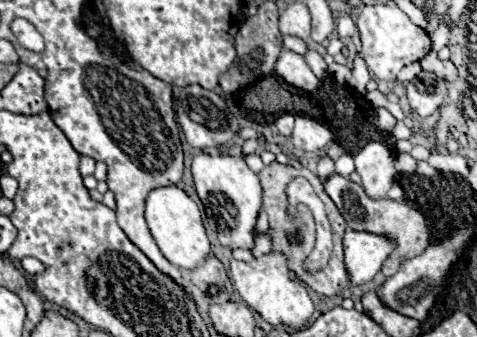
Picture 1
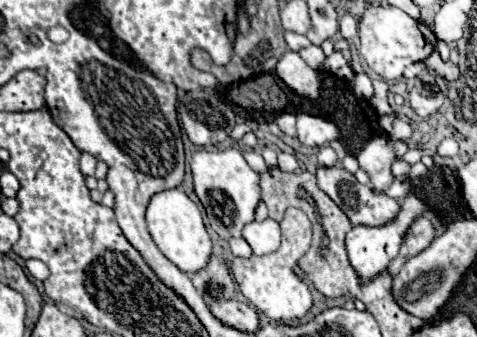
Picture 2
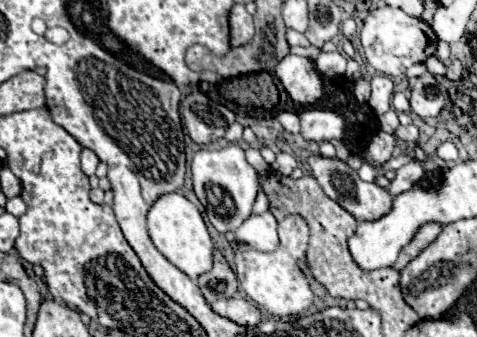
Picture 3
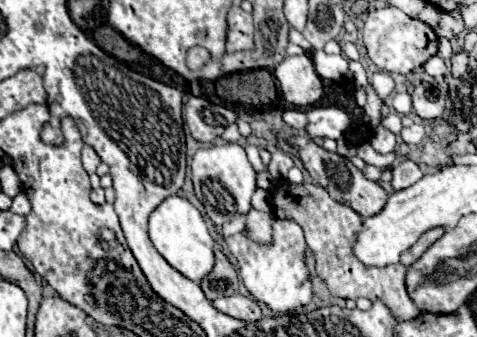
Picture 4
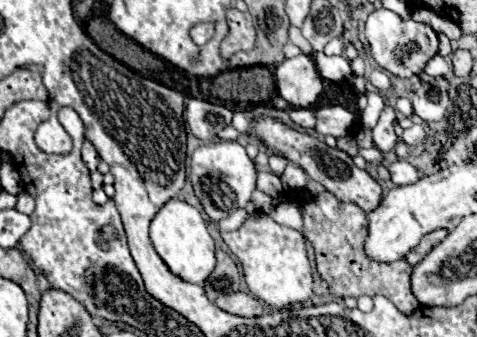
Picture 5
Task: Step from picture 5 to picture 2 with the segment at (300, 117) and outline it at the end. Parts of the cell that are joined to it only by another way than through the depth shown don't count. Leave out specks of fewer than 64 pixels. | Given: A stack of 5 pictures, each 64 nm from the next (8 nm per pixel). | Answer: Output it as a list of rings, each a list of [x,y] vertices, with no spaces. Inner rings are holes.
[[[284,112],[284,114],[278,116],[276,122],[278,122],[278,126],[280,126],[280,130],[282,130],[284,134],[288,134],[288,136],[294,136],[294,134],[296,134],[296,116],[294,116],[294,114]]]

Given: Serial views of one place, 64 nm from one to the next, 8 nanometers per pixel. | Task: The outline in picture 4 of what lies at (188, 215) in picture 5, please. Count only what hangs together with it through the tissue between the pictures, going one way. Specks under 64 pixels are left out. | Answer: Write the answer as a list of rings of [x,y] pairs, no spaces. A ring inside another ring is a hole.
[[[168,196],[150,214],[148,222],[150,240],[154,248],[164,256],[164,260],[174,266],[186,278],[200,282],[214,266],[214,240],[202,220],[202,214],[182,196]]]

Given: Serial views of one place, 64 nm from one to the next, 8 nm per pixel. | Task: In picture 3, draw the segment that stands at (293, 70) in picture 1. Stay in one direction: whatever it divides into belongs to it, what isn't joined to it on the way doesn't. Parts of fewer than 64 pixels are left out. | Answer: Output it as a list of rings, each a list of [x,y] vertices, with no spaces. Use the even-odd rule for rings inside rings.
[[[284,56],[276,66],[276,78],[294,102],[314,104],[322,96],[320,74],[314,64],[302,56]]]

